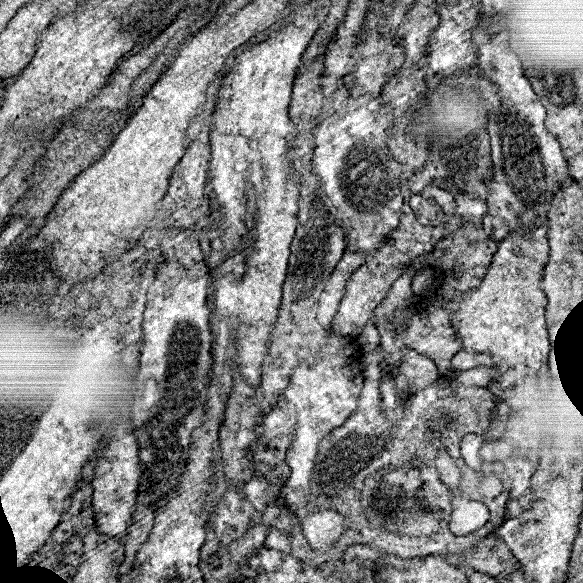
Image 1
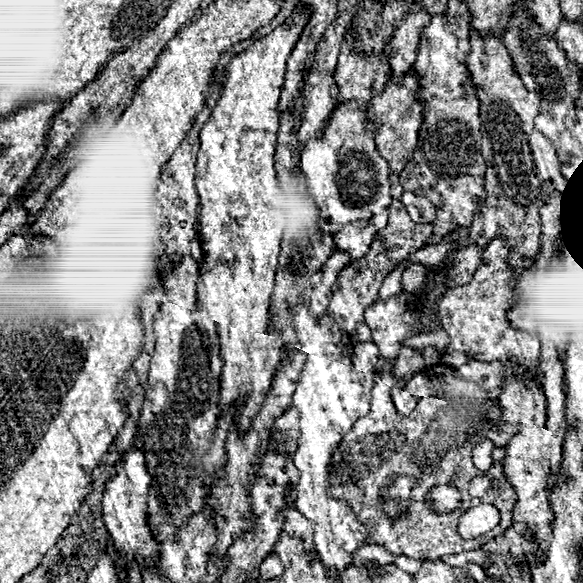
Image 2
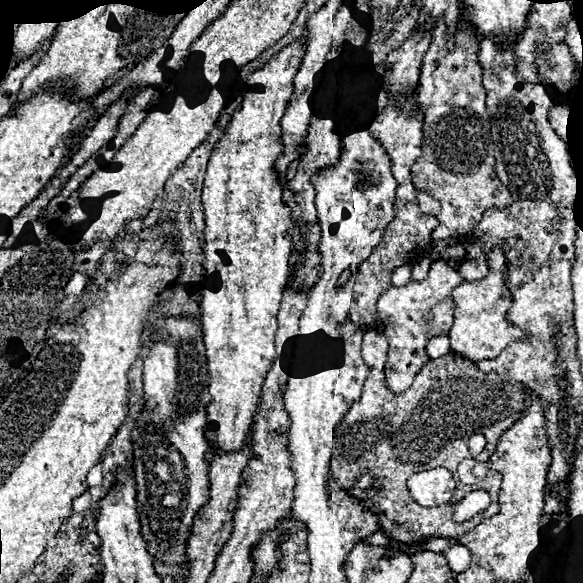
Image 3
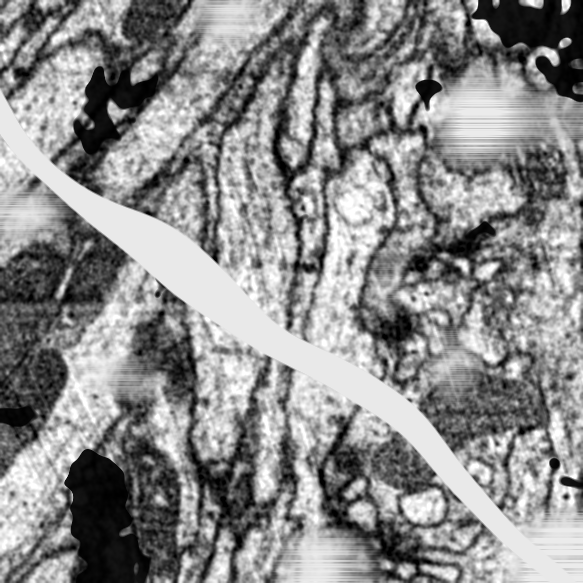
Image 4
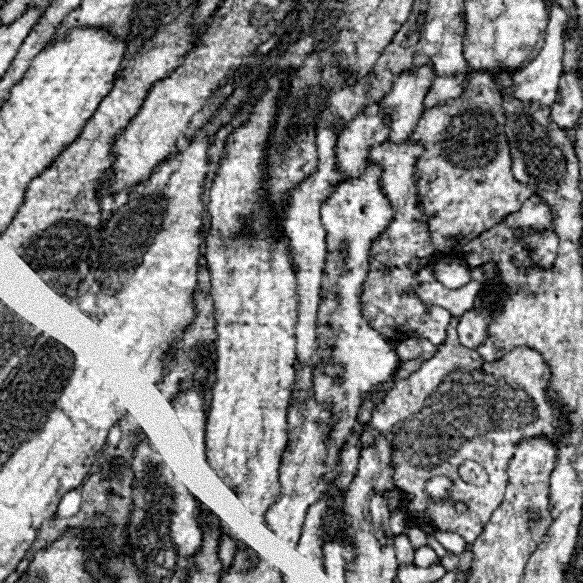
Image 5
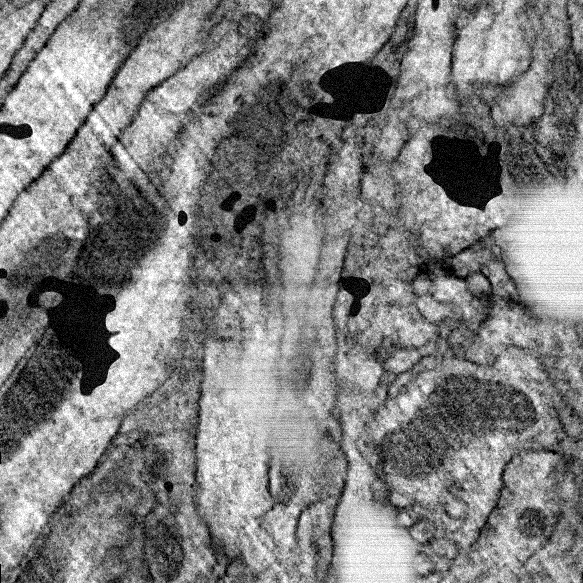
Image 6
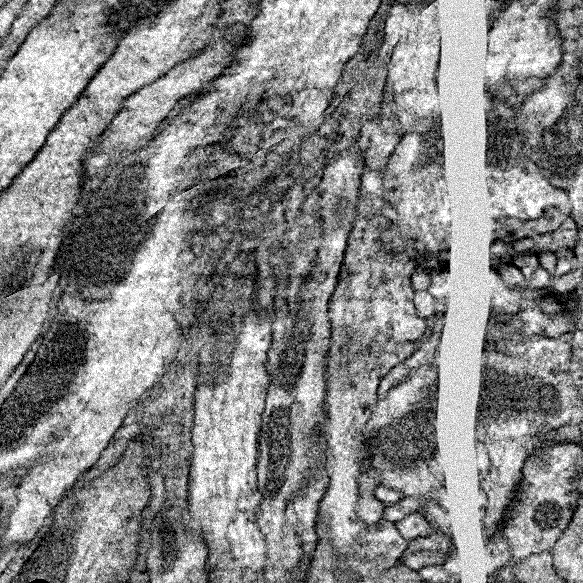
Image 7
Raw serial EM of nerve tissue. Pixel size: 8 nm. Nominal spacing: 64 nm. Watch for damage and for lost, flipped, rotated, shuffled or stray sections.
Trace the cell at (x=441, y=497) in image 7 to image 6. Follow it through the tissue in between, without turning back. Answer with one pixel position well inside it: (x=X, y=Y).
(x=457, y=510)

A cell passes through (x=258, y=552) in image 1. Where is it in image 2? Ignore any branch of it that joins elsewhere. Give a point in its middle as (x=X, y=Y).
(x=272, y=567)

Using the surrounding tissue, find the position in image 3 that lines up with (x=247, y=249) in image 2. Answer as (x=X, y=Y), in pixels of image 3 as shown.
(x=257, y=262)

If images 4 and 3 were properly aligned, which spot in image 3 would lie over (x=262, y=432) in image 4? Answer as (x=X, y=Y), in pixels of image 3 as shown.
(x=272, y=431)

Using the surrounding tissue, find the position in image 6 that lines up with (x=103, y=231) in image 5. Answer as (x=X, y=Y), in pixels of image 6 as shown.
(x=89, y=246)

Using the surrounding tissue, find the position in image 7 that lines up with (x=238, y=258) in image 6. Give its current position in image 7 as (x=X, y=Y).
(x=227, y=252)

